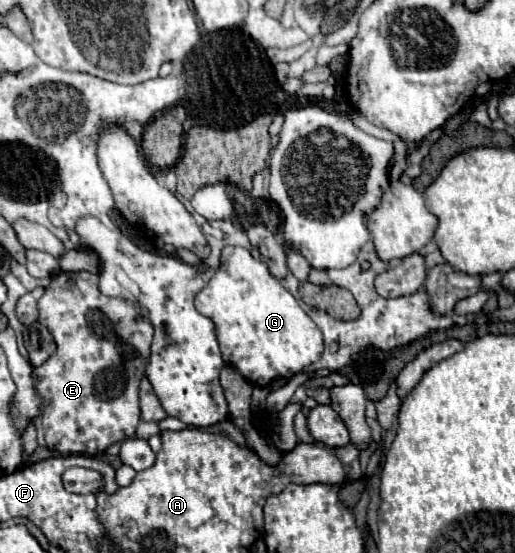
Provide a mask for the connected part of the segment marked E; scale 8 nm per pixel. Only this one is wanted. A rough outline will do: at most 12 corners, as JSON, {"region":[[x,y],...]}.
{"region":[[99,277],[39,299],[57,351],[33,369],[47,447],[133,437],[153,327]]}

